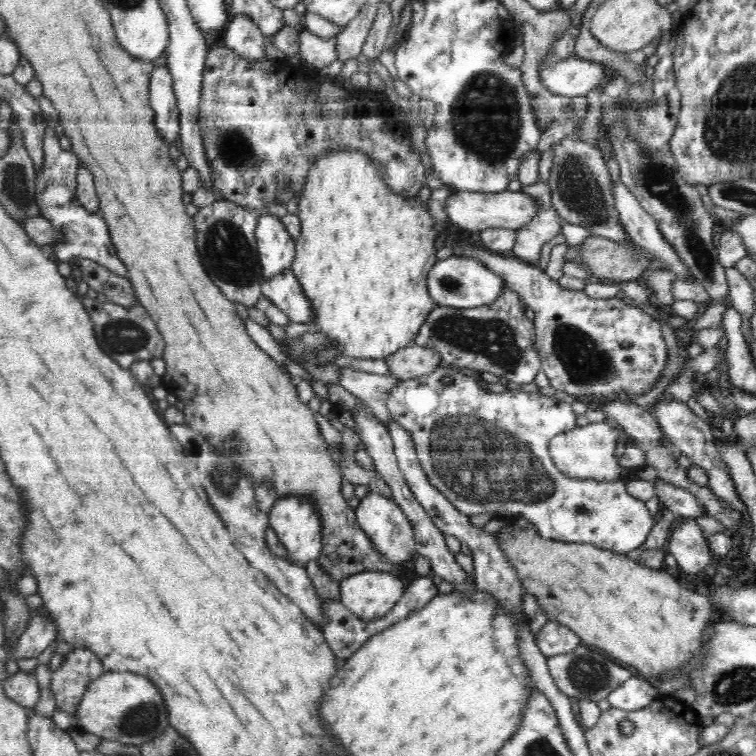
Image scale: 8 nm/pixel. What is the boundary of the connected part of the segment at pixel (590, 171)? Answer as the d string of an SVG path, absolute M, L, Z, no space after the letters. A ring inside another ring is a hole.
M571 135L552 144L552 149L554 157L547 183L551 204L562 220L584 226L591 232L591 236L608 238L617 244L632 242L619 221L612 194L613 182L602 151L597 146L582 142Z

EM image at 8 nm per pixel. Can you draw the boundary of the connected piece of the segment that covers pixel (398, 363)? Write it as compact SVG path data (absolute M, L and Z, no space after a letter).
M410 344L388 355L385 361L391 374L405 381L432 374L440 367L441 354L434 349Z

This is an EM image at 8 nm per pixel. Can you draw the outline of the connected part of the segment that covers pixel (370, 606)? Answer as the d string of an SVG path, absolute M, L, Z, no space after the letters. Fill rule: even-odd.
M364 571L340 582L341 603L362 620L384 616L404 592L398 576L380 571Z

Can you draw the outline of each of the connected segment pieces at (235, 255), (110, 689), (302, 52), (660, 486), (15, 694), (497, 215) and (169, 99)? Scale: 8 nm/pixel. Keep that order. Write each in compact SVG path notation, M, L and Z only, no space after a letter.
M226 199L214 201L212 204L199 208L192 214L194 228L196 233L197 251L205 271L214 281L214 284L224 293L226 298L233 303L240 302L246 308L254 307L261 294L263 272L261 271L261 260L259 259L258 247L256 241L256 230L258 218L261 212L248 210L238 206Z
M106 671L84 690L76 708L76 726L102 739L142 746L168 728L168 711L162 693L146 676L133 672Z
M307 29L300 33L299 56L304 60L305 67L316 72L337 60L336 38L325 40L318 38Z
M658 479L655 492L659 502L680 517L695 520L708 516L697 495L684 490L684 488L678 488Z
M17 671L2 682L5 693L18 704L31 709L41 693L34 671Z
M503 190L501 193L474 193L456 191L445 202L448 224L454 224L461 230L472 232L484 231L488 228L508 228L516 231L524 228L538 214L538 201L524 191Z
M166 66L152 70L149 84L149 102L154 111L154 126L163 140L172 144L179 136L179 111L173 91L173 78Z

